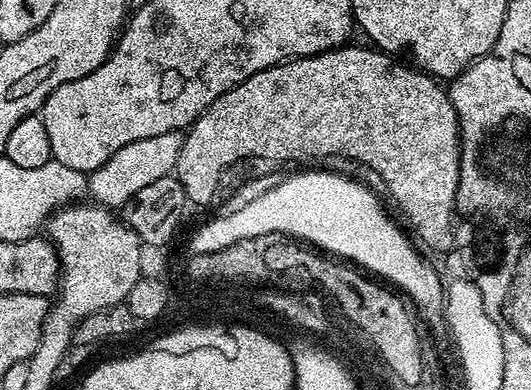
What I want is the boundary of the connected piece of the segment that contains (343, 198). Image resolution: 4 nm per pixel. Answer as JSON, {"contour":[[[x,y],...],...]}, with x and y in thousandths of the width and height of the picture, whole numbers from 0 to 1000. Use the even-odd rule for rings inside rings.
{"contour":[[[567,438],[540,454],[531,469],[524,469],[524,479],[501,490],[501,500],[475,513],[473,521],[463,521],[463,531],[441,541],[441,551],[392,556],[386,564],[386,577],[373,579],[369,600],[356,613],[356,641],[362,649],[414,644],[420,636],[433,633],[437,623],[444,623],[448,615],[478,613],[480,605],[493,605],[503,597],[514,603],[544,597],[546,605],[557,608],[550,613],[571,613],[574,621],[589,618],[589,623],[580,623],[631,654],[635,662],[653,664],[657,672],[672,669],[672,674],[663,672],[672,682],[687,679],[687,685],[678,685],[725,723],[740,721],[740,726],[731,726],[744,733],[774,774],[782,800],[795,815],[797,831],[804,833],[808,856],[821,869],[829,869],[829,862],[840,854],[838,723],[829,721],[819,685],[810,672],[798,669],[797,654],[789,649],[793,641],[774,615],[768,621],[761,610],[759,592],[723,549],[721,531],[708,518],[706,500],[689,477],[676,474],[674,467],[661,464],[655,454],[638,454],[637,446],[625,441],[633,438]]]}

